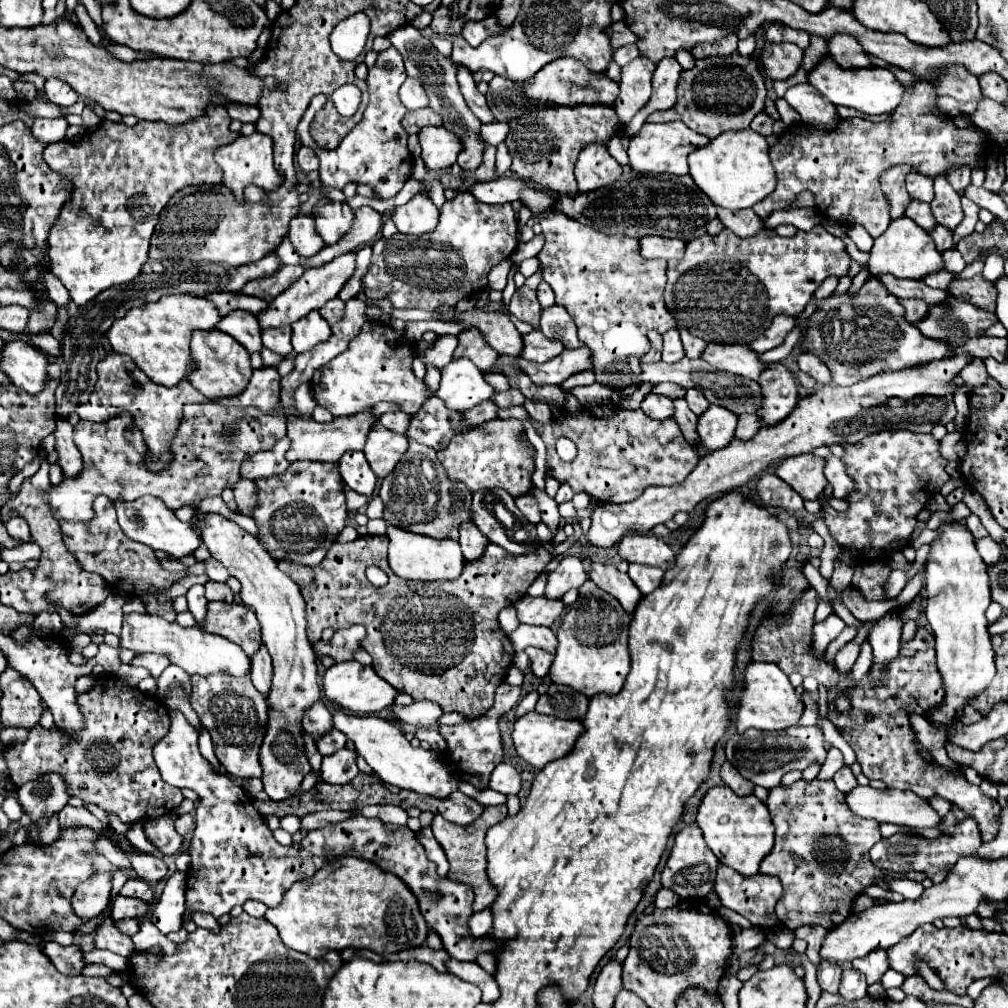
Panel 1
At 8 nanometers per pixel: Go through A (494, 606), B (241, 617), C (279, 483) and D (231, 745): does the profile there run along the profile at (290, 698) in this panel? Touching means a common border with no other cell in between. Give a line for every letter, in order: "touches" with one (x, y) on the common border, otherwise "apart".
A: touches (302, 598)
B: touches (256, 618)
C: touches (267, 551)
D: touches (262, 737)

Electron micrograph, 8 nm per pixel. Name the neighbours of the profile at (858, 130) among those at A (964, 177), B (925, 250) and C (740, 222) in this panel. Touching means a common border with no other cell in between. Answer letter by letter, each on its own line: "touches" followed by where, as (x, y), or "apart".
A: touches (959, 164)
B: touches (884, 231)
C: touches (757, 214)

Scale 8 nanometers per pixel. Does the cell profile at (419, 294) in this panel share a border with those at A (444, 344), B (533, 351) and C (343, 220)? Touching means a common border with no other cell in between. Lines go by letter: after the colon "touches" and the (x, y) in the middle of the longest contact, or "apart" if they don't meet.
A: apart
B: apart
C: apart

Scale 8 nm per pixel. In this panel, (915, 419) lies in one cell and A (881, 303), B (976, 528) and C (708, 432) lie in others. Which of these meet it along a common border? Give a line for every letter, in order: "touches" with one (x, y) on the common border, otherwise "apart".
A: touches (916, 365)
B: apart
C: touches (718, 449)

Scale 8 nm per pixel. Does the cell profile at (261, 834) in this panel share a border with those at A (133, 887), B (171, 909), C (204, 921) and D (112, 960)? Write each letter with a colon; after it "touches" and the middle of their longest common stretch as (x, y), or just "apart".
A: apart
B: touches (184, 897)
C: touches (202, 913)
D: apart

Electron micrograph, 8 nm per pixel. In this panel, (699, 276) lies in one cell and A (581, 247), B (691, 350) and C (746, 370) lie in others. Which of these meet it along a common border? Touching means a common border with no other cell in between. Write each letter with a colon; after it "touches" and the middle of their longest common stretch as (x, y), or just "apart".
A: touches (663, 297)
B: touches (694, 335)
C: touches (728, 344)

